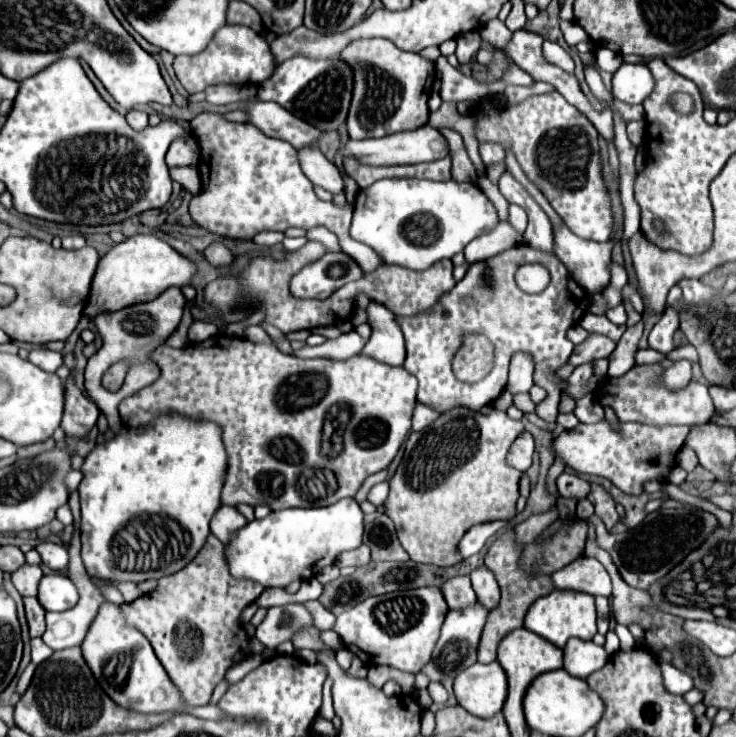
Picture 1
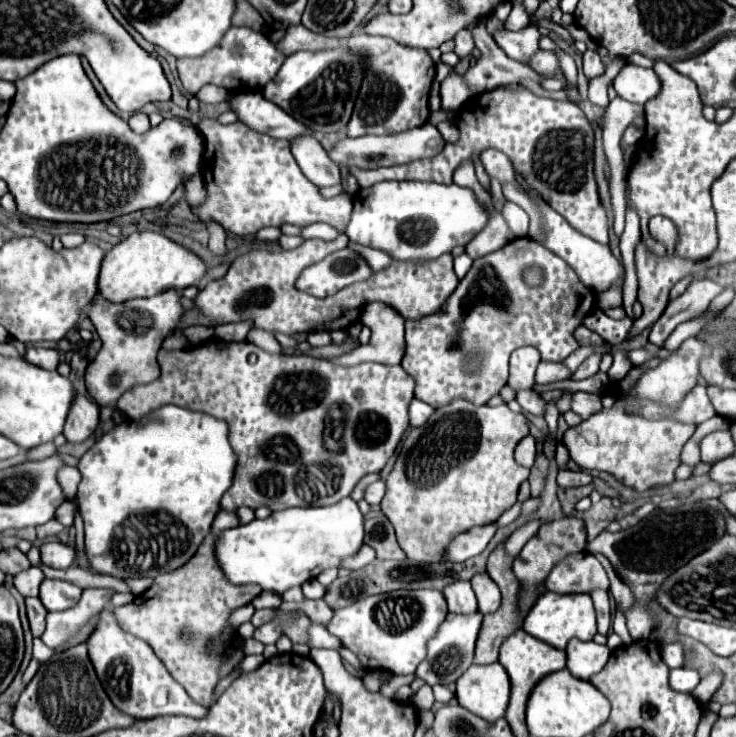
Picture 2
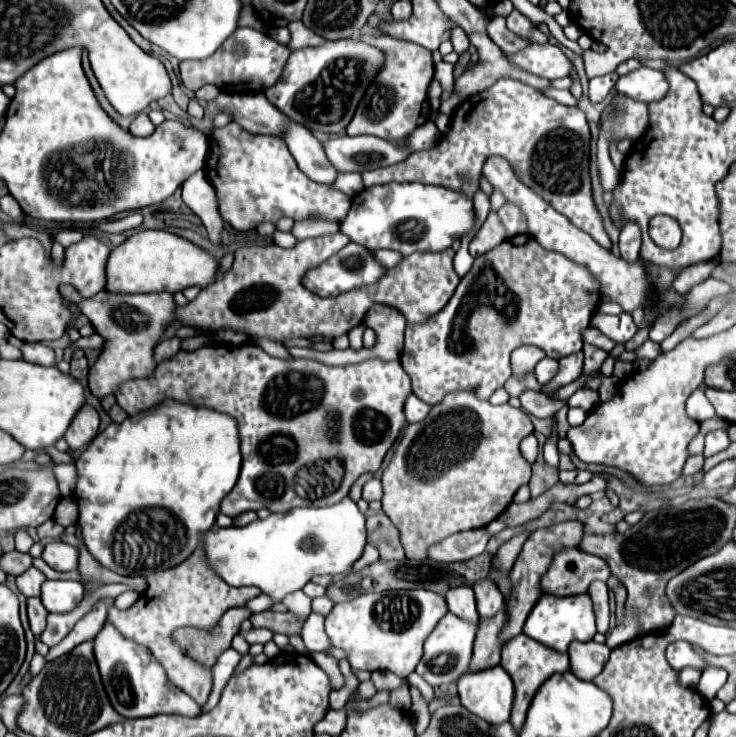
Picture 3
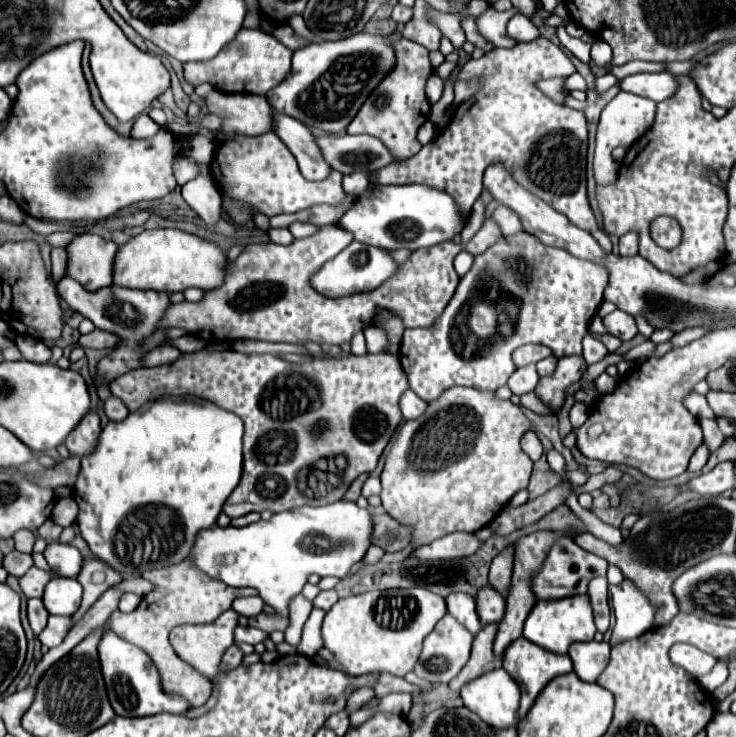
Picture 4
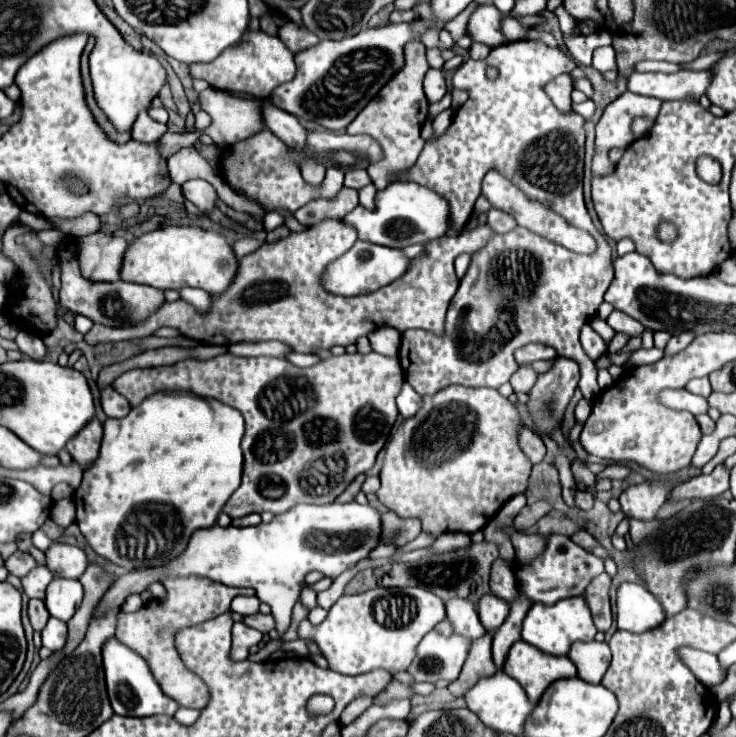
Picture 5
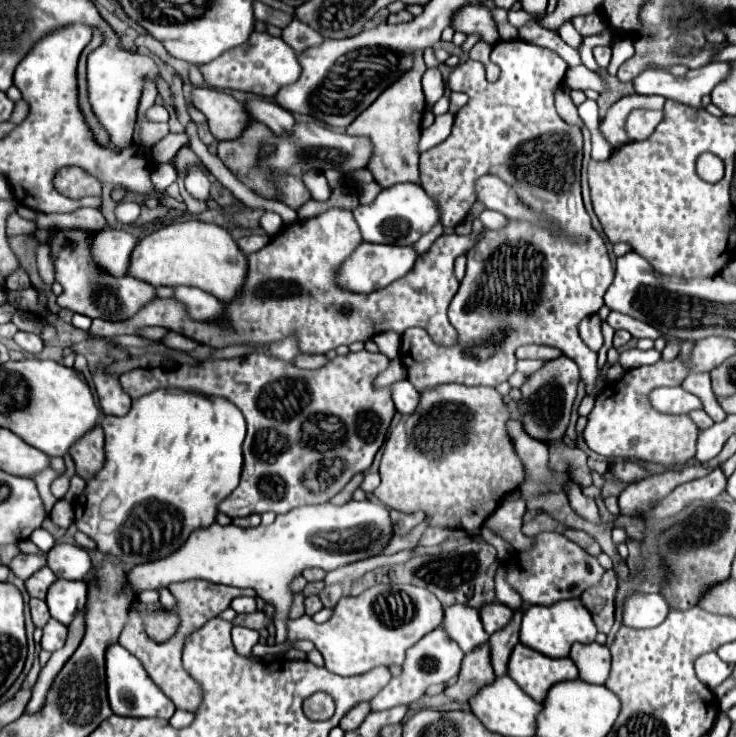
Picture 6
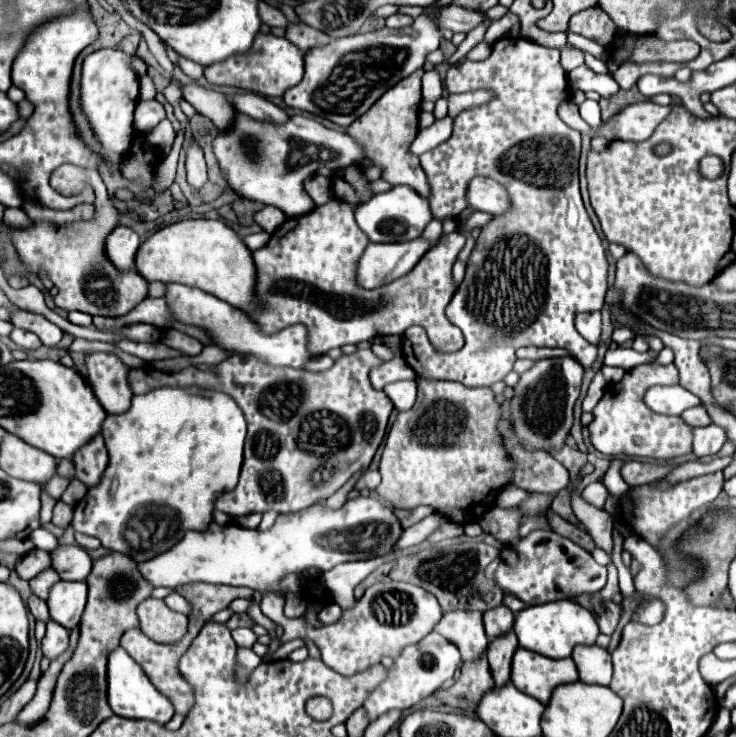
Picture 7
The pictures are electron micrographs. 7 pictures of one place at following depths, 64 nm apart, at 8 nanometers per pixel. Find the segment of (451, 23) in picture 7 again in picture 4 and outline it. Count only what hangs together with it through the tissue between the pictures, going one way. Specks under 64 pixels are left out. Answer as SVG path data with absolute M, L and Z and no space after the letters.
M490 6L490 8L488 8L482 16L478 16L478 20L476 20L480 34L482 34L488 42L492 42L496 48L512 48L512 46L516 46L516 40L510 38L508 32L506 32L506 22L508 22L514 14L516 14L514 8L508 10L508 12L498 12L498 10L494 10L494 8Z

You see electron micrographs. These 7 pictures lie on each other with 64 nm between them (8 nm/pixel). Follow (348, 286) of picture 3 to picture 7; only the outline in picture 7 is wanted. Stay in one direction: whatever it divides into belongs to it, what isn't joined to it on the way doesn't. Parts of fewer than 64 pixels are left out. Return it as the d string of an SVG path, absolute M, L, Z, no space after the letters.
M422 238L402 244L368 244L356 266L356 282L362 288L378 288L408 274L428 250Z

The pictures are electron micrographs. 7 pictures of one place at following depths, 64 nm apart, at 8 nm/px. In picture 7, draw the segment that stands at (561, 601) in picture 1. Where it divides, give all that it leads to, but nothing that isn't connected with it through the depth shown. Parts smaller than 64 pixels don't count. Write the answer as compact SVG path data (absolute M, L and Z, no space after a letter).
M556 600L552 604L528 606L516 614L514 632L522 648L538 652L548 658L568 658L576 644L594 644L600 634L596 618L574 600Z

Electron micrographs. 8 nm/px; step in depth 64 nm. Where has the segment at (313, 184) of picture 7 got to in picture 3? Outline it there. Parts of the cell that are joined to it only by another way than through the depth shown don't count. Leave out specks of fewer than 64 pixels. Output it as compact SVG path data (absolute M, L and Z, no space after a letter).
M290 122L284 134L284 140L294 156L298 168L318 184L332 184L338 176L336 168L332 168L330 160L324 154L322 144L314 138L314 134L302 124Z

